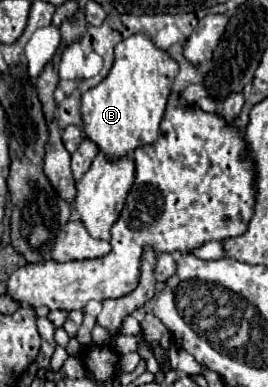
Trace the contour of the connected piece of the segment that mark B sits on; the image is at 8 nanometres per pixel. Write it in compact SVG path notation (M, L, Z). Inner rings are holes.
M134 33L120 41L114 47L114 65L108 77L82 95L86 137L90 137L110 159L124 157L136 147L156 141L176 73L176 61L162 49L156 49L156 43L146 33Z

